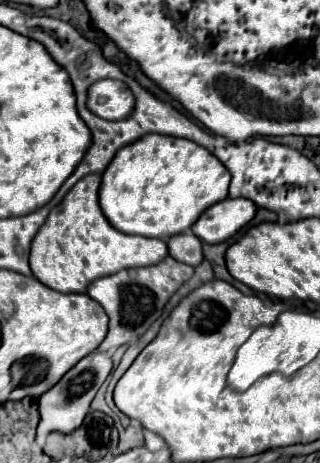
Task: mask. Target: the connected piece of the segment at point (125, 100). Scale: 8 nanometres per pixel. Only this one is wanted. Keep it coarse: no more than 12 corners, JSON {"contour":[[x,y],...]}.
{"contour":[[124,81],[90,87],[88,107],[98,117],[124,119],[136,99]]}

